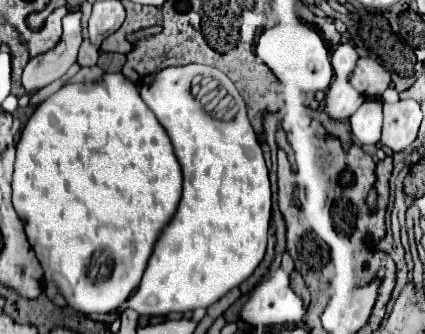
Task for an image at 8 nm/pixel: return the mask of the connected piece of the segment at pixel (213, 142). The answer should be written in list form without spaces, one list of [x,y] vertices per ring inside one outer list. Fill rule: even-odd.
[[[208,65],[166,67],[154,77],[152,83],[141,86],[140,96],[152,109],[152,113],[166,129],[172,141],[176,159],[184,173],[184,191],[182,191],[182,199],[176,215],[172,217],[170,225],[162,231],[154,247],[154,253],[148,261],[140,287],[124,303],[124,307],[130,307],[140,315],[168,315],[174,311],[186,313],[198,307],[210,307],[230,289],[246,281],[264,257],[266,241],[268,241],[270,209],[272,209],[272,189],[270,189],[266,161],[264,161],[260,143],[256,139],[256,133],[248,121],[244,99],[236,91],[234,83],[222,71]],[[192,75],[212,75],[222,83],[222,87],[226,87],[230,95],[236,95],[236,107],[238,107],[236,119],[230,119],[230,121],[212,119],[200,107],[200,103],[196,103],[196,99],[192,99],[192,95],[189,95]]]

